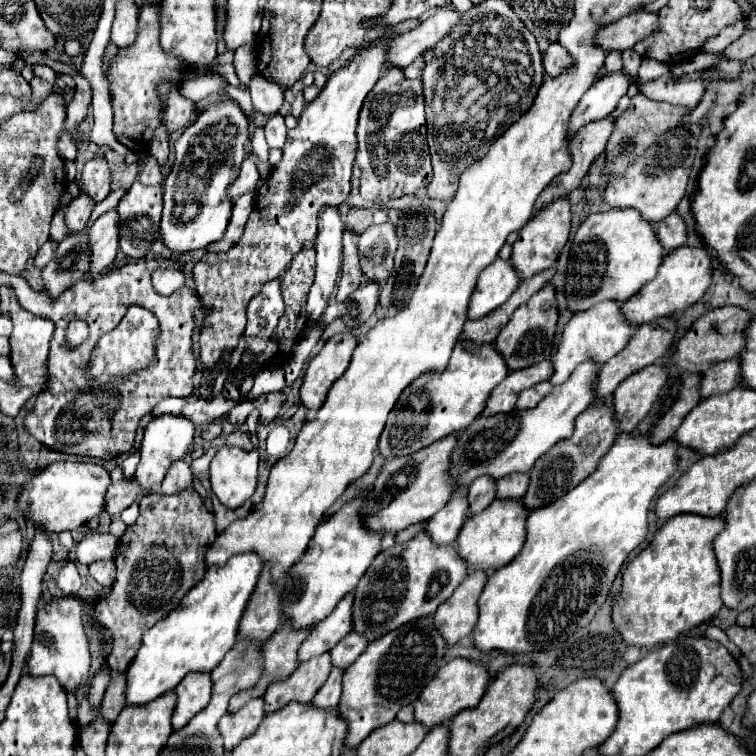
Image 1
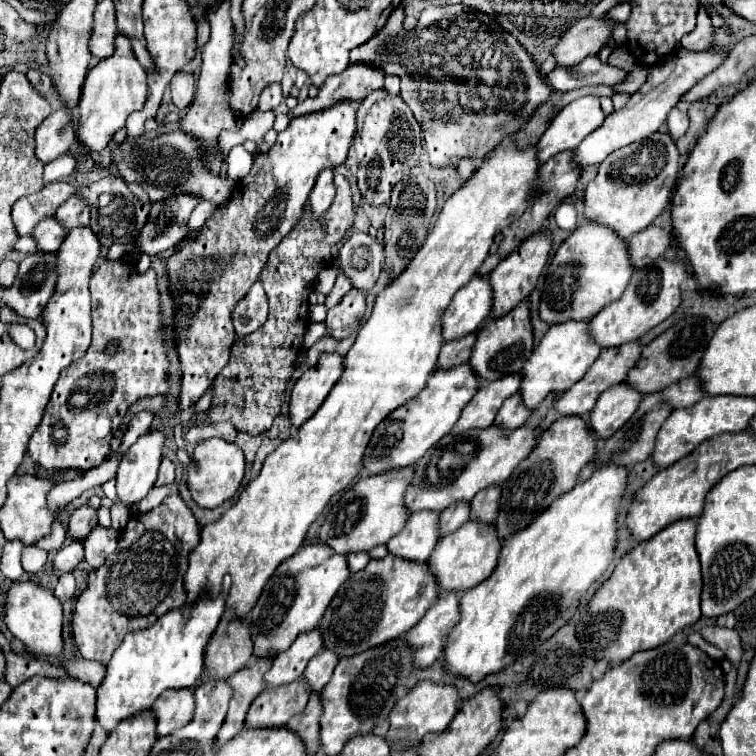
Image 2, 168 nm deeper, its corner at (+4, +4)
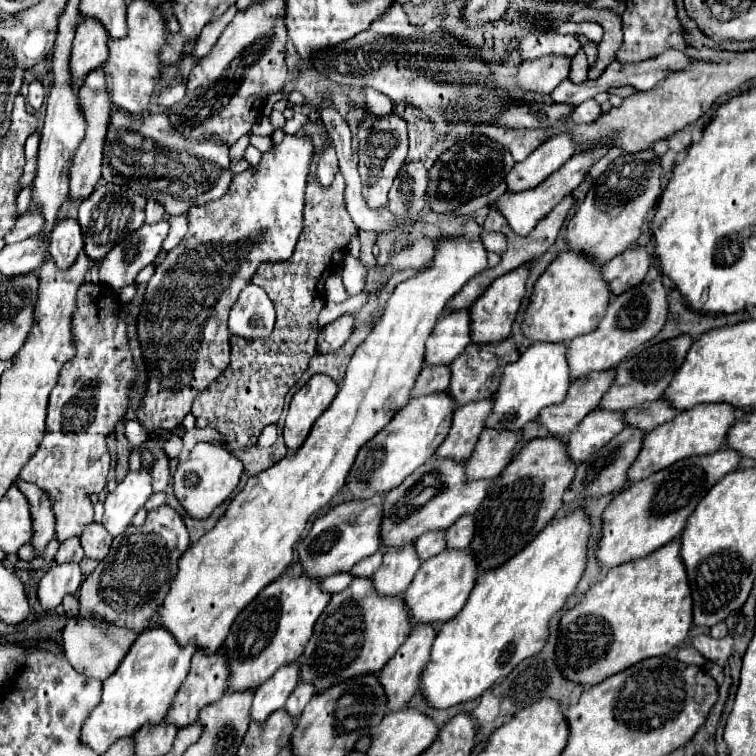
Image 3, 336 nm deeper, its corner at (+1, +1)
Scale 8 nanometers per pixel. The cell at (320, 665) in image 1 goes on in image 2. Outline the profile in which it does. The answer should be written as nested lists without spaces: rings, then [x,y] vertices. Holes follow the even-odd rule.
[[[299,678],[295,684],[287,686],[287,688],[275,688],[271,692],[263,690],[251,704],[247,718],[245,718],[245,726],[247,728],[283,728],[291,716],[301,714],[305,710],[305,704],[309,702],[309,692],[307,688],[303,688],[303,678]]]

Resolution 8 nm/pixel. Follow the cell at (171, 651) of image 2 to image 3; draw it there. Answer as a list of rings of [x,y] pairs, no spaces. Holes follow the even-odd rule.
[[[152,627],[142,631],[136,641],[130,645],[126,657],[118,665],[118,669],[104,681],[102,701],[90,713],[82,727],[82,741],[90,745],[98,755],[102,755],[114,741],[122,737],[130,737],[146,723],[160,723],[182,687],[190,661],[196,651],[196,643],[178,645],[170,631],[164,627]]]

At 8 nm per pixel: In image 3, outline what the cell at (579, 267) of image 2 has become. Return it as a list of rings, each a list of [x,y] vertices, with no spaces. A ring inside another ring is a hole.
[[[562,251],[534,285],[522,323],[524,337],[530,337],[532,341],[568,343],[570,339],[586,335],[598,327],[602,315],[606,315],[610,299],[610,289],[602,279],[602,267],[590,263],[590,259],[582,259],[582,255],[574,255],[574,251]]]

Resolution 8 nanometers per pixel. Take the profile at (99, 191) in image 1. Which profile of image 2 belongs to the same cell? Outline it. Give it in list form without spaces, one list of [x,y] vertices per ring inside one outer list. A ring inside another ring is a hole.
[[[71,196],[65,204],[59,206],[59,210],[55,212],[55,220],[59,224],[63,224],[65,230],[71,230],[77,226],[87,226],[89,224],[89,208],[87,208],[87,204],[83,204],[83,198]]]

